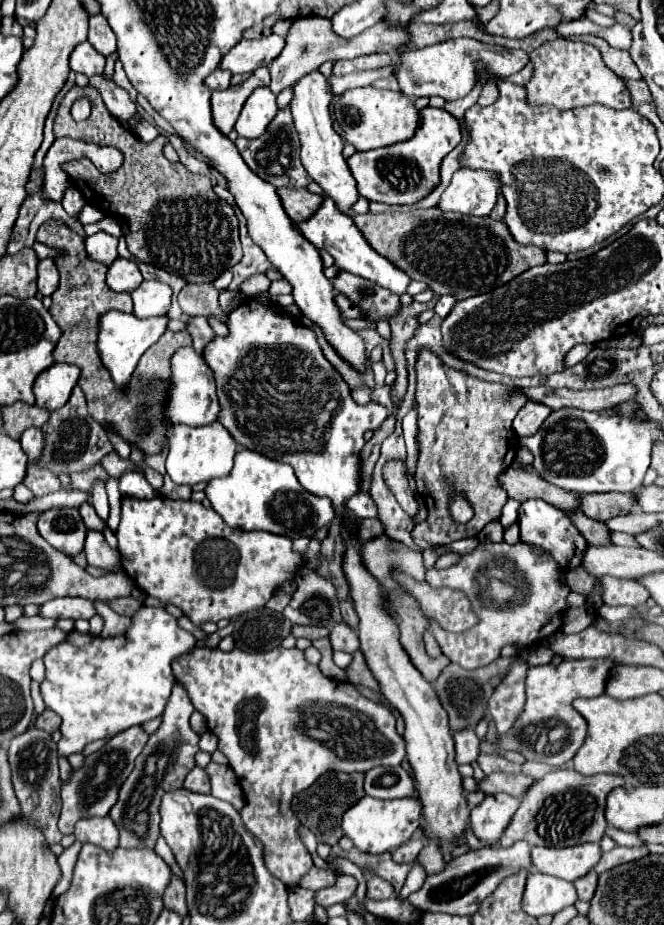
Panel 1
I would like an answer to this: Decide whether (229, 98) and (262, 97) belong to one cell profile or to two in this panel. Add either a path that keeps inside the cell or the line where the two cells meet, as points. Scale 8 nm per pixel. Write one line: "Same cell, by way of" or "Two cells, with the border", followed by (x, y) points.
Two cells, with the border (234, 133), (236, 121), (242, 112), (246, 99), (250, 97), (254, 89), (269, 86)

